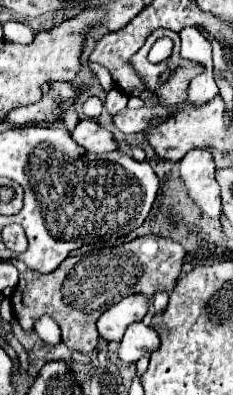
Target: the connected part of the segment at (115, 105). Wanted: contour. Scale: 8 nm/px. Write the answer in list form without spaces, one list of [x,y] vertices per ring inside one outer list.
[[[117,87],[111,89],[111,91],[107,93],[107,99],[105,99],[105,109],[107,109],[111,115],[115,115],[115,113],[119,113],[119,111],[125,109],[125,107],[127,107],[127,97],[125,97],[125,93],[121,93]]]

